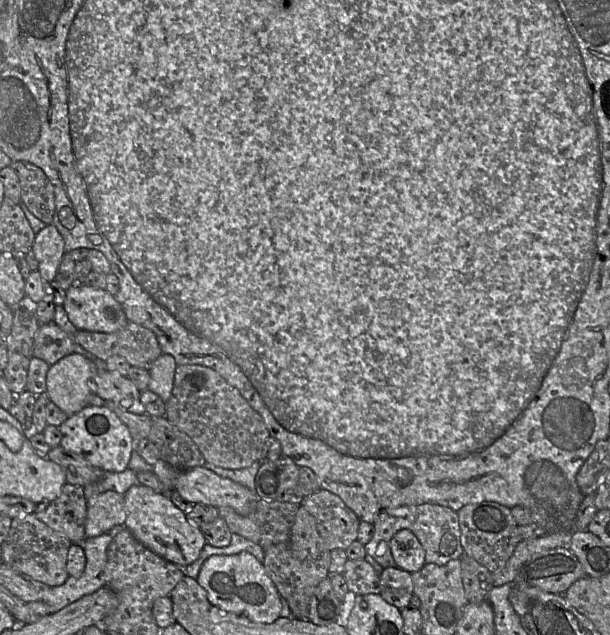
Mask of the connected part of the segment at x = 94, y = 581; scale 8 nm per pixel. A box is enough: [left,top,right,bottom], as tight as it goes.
[41,524,126,613]

